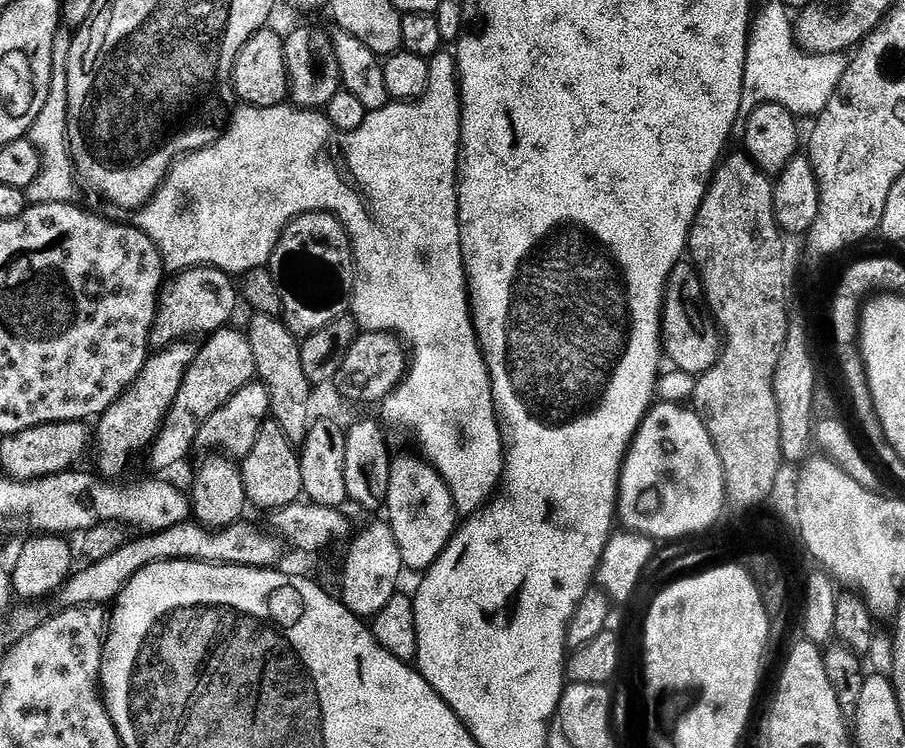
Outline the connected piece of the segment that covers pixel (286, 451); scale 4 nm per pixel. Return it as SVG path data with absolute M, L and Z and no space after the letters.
M271 418L265 420L258 434L258 442L254 442L254 450L250 450L250 454L243 457L240 473L245 487L245 498L252 508L265 508L272 514L297 503L305 495L297 449L286 438L282 426L278 426Z

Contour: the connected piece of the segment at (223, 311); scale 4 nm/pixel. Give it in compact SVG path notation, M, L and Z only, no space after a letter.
M187 268L185 272L177 272L165 283L160 290L160 300L156 303L156 317L154 326L150 330L148 339L149 349L159 350L169 348L177 341L185 338L194 338L198 332L211 334L220 329L229 327L232 315L236 312L236 300L238 304L238 288L232 285L233 277L229 273L217 268Z

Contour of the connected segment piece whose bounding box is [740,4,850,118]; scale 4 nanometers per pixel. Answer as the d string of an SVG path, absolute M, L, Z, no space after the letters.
M785 5L766 7L758 20L751 27L748 41L743 98L740 103L741 117L747 118L762 105L781 105L800 118L818 116L829 104L845 76L850 63L849 55L835 52L808 56L799 51L795 44L794 22Z

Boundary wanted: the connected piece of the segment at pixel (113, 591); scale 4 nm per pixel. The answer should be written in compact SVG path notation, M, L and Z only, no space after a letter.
M185 522L161 532L137 535L137 540L125 539L121 547L114 550L109 557L89 563L81 572L79 569L68 577L68 582L62 589L63 607L67 609L111 605L139 572L158 562L198 560L201 564L237 564L247 568L272 568L279 565L276 563L284 556L280 549L281 541L275 535L272 537L270 533L263 532L258 525L246 523L235 523L227 528L210 528L199 522Z

